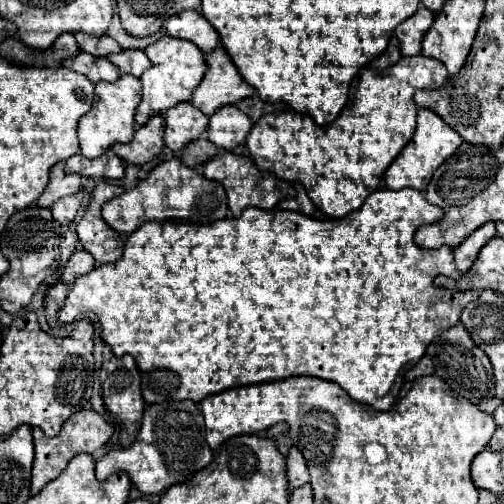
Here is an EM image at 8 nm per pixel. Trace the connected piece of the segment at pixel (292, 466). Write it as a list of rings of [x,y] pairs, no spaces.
[[[291,447],[287,455],[287,475],[289,475],[289,485],[293,489],[309,483],[309,471],[307,471],[305,459],[295,447]]]

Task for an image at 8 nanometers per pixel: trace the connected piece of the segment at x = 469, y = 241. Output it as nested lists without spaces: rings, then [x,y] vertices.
[[[489,221],[485,223],[481,229],[477,229],[477,233],[471,233],[457,249],[455,249],[455,265],[461,273],[465,273],[473,261],[477,259],[481,247],[495,235],[495,223]]]

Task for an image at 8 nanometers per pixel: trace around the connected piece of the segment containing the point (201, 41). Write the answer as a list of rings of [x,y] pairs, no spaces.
[[[181,11],[179,15],[169,17],[167,35],[191,41],[203,53],[211,53],[219,45],[219,37],[213,25],[209,25],[209,21],[205,21],[205,17],[199,11]]]

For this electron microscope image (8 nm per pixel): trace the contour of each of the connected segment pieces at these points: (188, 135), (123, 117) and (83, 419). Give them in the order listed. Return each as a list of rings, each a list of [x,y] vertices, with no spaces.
[[[181,103],[163,113],[165,119],[165,145],[179,153],[189,141],[195,141],[207,131],[207,115],[193,103]]]
[[[121,75],[115,83],[97,83],[93,107],[79,121],[79,129],[77,129],[79,153],[87,159],[97,159],[115,143],[127,143],[137,129],[133,117],[139,103],[141,103],[141,81],[133,75]]]
[[[77,411],[73,417],[67,419],[61,433],[53,439],[47,439],[41,429],[33,429],[33,445],[35,445],[35,461],[33,461],[33,473],[31,473],[31,495],[37,495],[49,481],[57,479],[59,473],[67,467],[67,463],[79,455],[79,453],[93,453],[101,449],[113,435],[113,425],[107,423],[99,413],[95,411]]]

